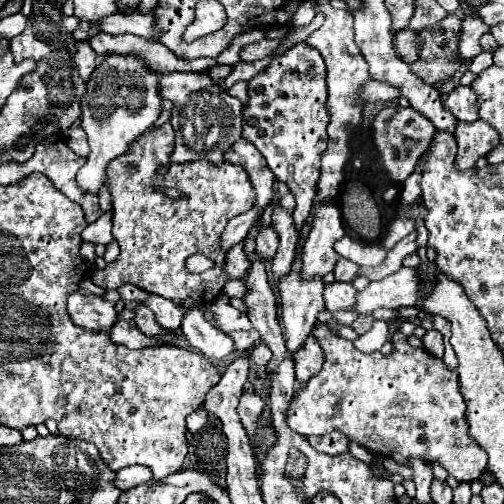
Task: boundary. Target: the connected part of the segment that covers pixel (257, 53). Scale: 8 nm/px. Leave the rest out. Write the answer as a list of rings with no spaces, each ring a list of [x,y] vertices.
[[[262,39],[258,43],[250,43],[250,45],[244,45],[242,51],[240,51],[240,61],[258,61],[258,59],[264,59],[264,57],[270,57],[274,53],[274,49],[278,47],[280,39],[276,41],[268,41],[268,39]]]

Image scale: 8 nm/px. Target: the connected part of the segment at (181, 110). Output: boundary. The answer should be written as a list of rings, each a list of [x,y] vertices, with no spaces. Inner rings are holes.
[[[166,73],[160,75],[160,93],[172,101],[170,123],[176,133],[176,147],[172,161],[208,159],[222,163],[222,153],[242,137],[242,103],[210,79],[206,73]]]

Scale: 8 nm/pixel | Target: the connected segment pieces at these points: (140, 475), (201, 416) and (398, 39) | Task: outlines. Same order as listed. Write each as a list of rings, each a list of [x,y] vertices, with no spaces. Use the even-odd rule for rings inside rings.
[[[134,465],[134,467],[126,467],[126,469],[118,471],[114,483],[116,483],[116,487],[120,491],[126,491],[126,489],[132,489],[134,485],[142,485],[142,483],[146,483],[150,479],[152,479],[150,469],[146,469],[142,465]]]
[[[200,407],[192,412],[192,415],[188,417],[188,431],[196,433],[206,423],[206,417],[208,417],[208,411],[204,407]]]
[[[400,29],[394,33],[394,45],[398,49],[398,55],[406,61],[406,63],[414,63],[420,57],[420,47],[422,41],[418,37],[416,31],[412,29]]]

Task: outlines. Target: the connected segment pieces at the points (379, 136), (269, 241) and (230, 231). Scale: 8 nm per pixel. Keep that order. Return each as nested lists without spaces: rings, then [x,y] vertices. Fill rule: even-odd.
[[[388,105],[376,115],[374,143],[380,153],[384,171],[394,183],[404,183],[408,179],[408,175],[414,171],[414,165],[418,163],[422,153],[430,147],[430,137],[434,137],[434,133],[436,133],[434,125],[412,107],[402,109],[398,105]]]
[[[266,227],[258,233],[256,237],[256,247],[258,247],[258,255],[266,261],[274,259],[274,253],[278,249],[278,235],[274,233],[272,227]]]
[[[252,207],[250,211],[234,217],[234,219],[228,223],[228,227],[224,229],[224,233],[222,233],[222,247],[224,247],[224,251],[228,251],[228,249],[230,249],[232,245],[236,245],[238,241],[242,241],[242,239],[248,235],[250,227],[258,221],[258,217],[260,217],[260,211],[258,211],[256,207]]]

